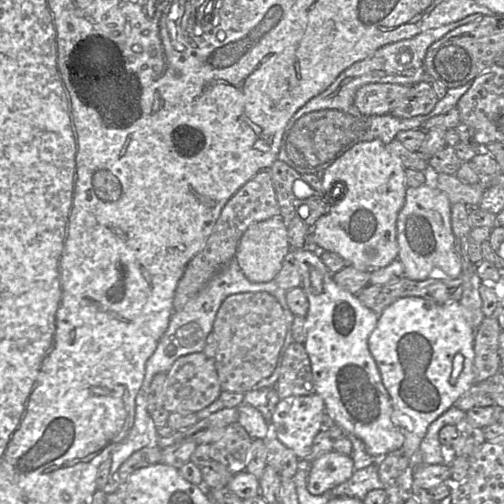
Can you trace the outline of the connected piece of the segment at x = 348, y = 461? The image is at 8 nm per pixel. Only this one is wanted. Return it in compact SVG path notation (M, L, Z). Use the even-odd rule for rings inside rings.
M331 451L319 456L309 468L307 490L322 495L349 480L354 472L351 456Z

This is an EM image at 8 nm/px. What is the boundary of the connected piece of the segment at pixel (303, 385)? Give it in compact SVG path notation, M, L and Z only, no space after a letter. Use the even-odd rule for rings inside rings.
M293 341L287 348L275 388L280 400L316 393L310 359L303 344Z

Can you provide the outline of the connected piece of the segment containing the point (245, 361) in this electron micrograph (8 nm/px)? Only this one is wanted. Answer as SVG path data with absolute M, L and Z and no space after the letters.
M238 293L220 305L212 332L217 340L214 363L221 391L246 393L274 372L286 335L286 320L280 303L271 294Z

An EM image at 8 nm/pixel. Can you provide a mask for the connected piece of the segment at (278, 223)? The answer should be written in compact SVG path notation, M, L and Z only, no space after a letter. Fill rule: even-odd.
M281 216L252 224L242 235L235 259L245 277L254 283L273 281L279 273L285 256L290 251L287 226Z

